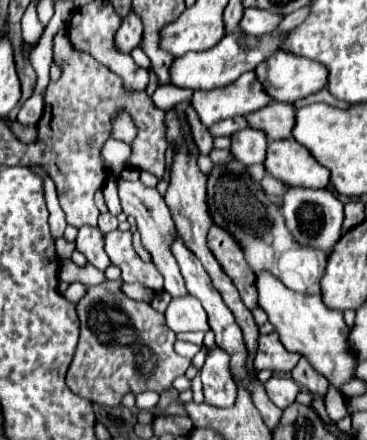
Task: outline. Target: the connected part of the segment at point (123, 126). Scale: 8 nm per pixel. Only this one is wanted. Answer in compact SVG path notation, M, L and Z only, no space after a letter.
M122 113L120 117L116 117L114 129L112 129L112 137L120 139L124 143L132 143L132 139L136 137L136 127L134 127L132 119L126 113Z

